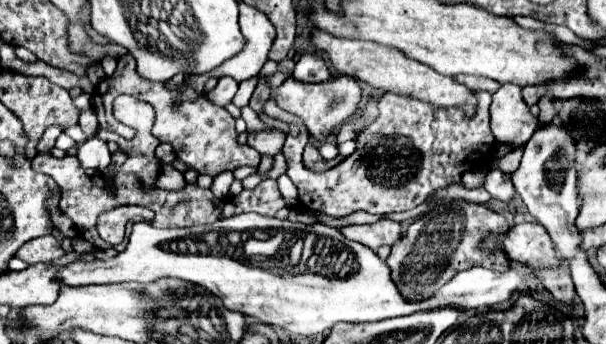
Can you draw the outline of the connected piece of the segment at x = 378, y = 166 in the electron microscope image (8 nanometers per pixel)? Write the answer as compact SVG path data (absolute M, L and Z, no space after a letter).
M473 90L473 96L477 98L477 112L467 120L463 108L437 108L413 96L385 92L379 118L355 138L357 150L323 174L313 174L303 166L302 147L309 140L305 126L288 124L283 154L289 178L299 192L295 210L321 212L333 218L343 218L357 210L369 214L405 212L425 202L437 190L459 182L479 152L483 152L483 168L487 170L495 146L489 130L491 94Z

